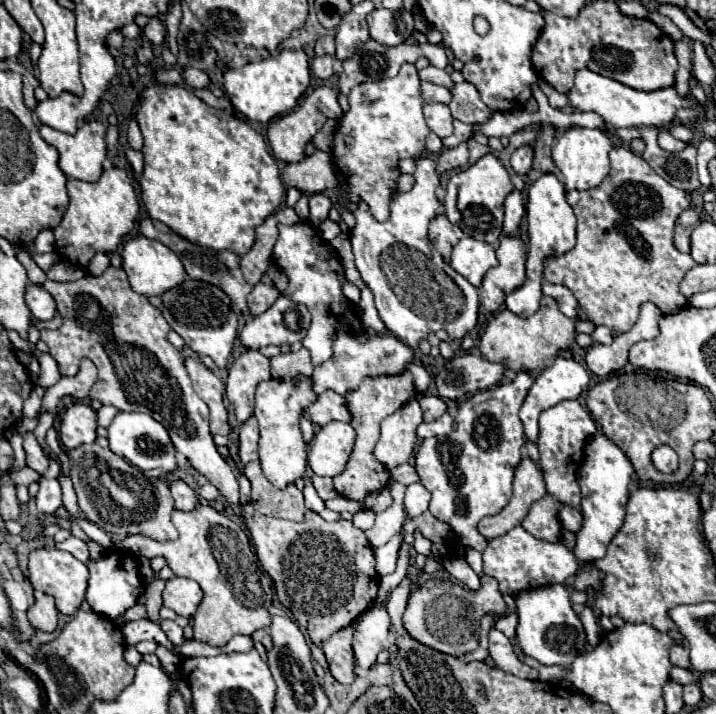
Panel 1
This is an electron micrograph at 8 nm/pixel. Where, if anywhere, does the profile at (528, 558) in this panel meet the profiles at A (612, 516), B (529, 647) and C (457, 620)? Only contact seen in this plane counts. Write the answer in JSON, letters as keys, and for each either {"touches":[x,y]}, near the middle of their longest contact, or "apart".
{"A":{"touches":[575,555]},"B":{"touches":[540,587]},"C":{"touches":[496,581]}}

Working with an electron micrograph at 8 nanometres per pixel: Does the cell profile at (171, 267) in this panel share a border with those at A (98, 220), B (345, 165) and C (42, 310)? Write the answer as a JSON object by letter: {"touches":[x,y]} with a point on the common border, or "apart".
{"A":{"touches":[123,241]},"B":"apart","C":"apart"}

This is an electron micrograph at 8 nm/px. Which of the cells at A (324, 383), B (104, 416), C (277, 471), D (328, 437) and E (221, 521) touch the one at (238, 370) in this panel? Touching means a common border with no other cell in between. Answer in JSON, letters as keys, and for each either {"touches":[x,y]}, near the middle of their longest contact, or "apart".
{"A":"apart","B":"apart","C":{"touches":[255,393]},"D":"apart","E":"apart"}

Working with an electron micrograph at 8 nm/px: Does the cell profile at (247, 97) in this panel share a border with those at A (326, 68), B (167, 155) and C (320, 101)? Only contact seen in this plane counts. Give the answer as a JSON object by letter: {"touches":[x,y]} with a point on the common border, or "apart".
{"A":{"touches":[310,70]},"B":{"touches":[239,115]},"C":{"touches":[288,112]}}

